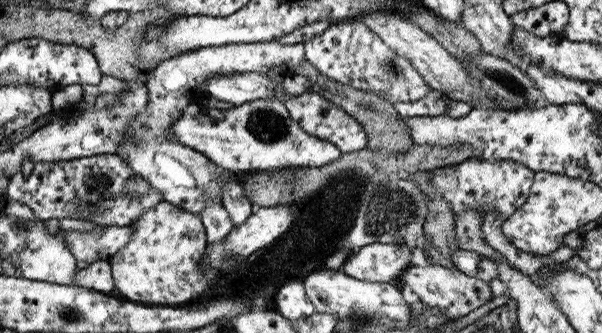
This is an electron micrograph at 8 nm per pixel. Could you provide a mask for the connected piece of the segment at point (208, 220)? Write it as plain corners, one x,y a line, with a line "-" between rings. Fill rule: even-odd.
212,200
205,203
199,216
206,232
208,244
223,242
235,226
224,206

